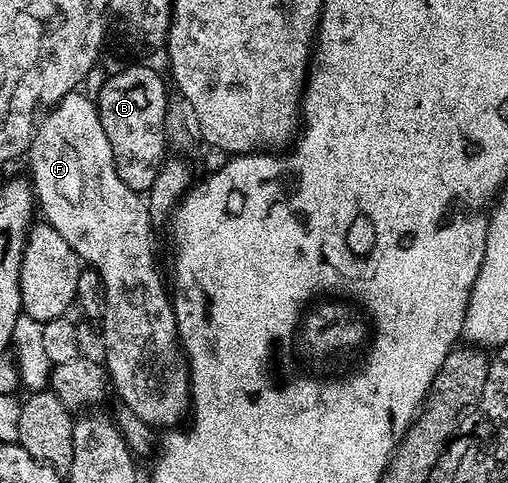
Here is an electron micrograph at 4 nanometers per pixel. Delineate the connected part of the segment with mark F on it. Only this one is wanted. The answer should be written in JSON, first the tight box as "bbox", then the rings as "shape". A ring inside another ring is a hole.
{"bbox":[29,90,191,426],"shape":[[[76,90],[65,94],[50,109],[51,112],[47,117],[38,121],[35,137],[31,139],[29,149],[29,157],[31,156],[31,172],[33,177],[33,191],[38,207],[41,209],[41,216],[46,223],[53,226],[56,237],[60,241],[63,240],[68,249],[79,257],[84,265],[95,268],[99,271],[99,277],[103,283],[103,297],[105,298],[105,306],[103,307],[103,319],[101,327],[103,327],[103,356],[105,367],[109,377],[110,387],[119,394],[122,405],[129,410],[133,410],[133,414],[137,414],[137,418],[141,418],[147,424],[158,426],[158,424],[167,424],[163,426],[175,426],[179,419],[188,415],[191,407],[191,382],[189,379],[189,369],[185,359],[185,353],[179,343],[179,331],[175,325],[175,309],[171,306],[171,296],[169,295],[168,285],[165,283],[165,276],[155,269],[155,248],[151,245],[151,223],[153,217],[148,204],[140,193],[129,190],[129,186],[125,186],[125,182],[121,182],[121,178],[117,174],[117,166],[113,162],[113,146],[109,146],[109,138],[105,138],[105,126],[101,126],[101,118],[99,110],[94,99],[91,100],[87,96],[82,96],[82,91]]]}

